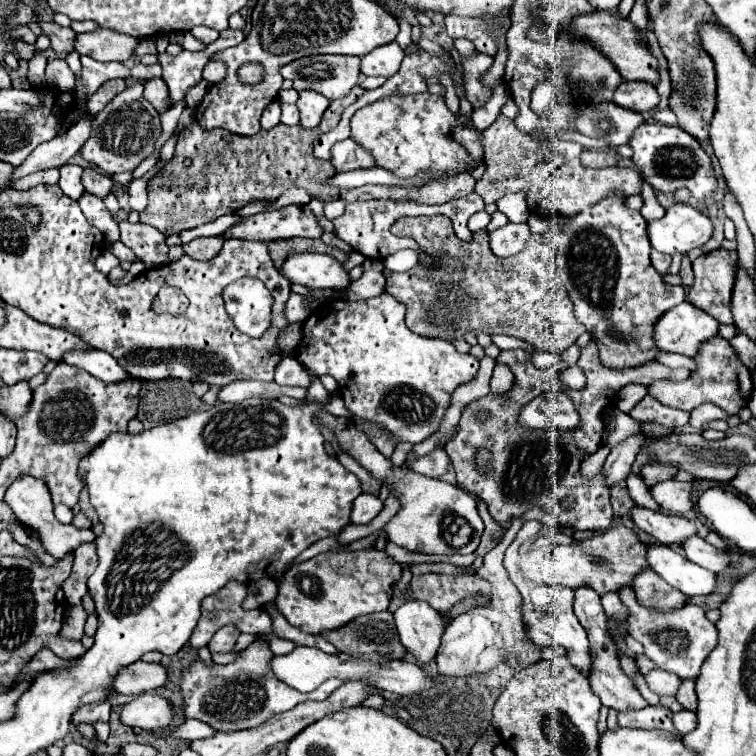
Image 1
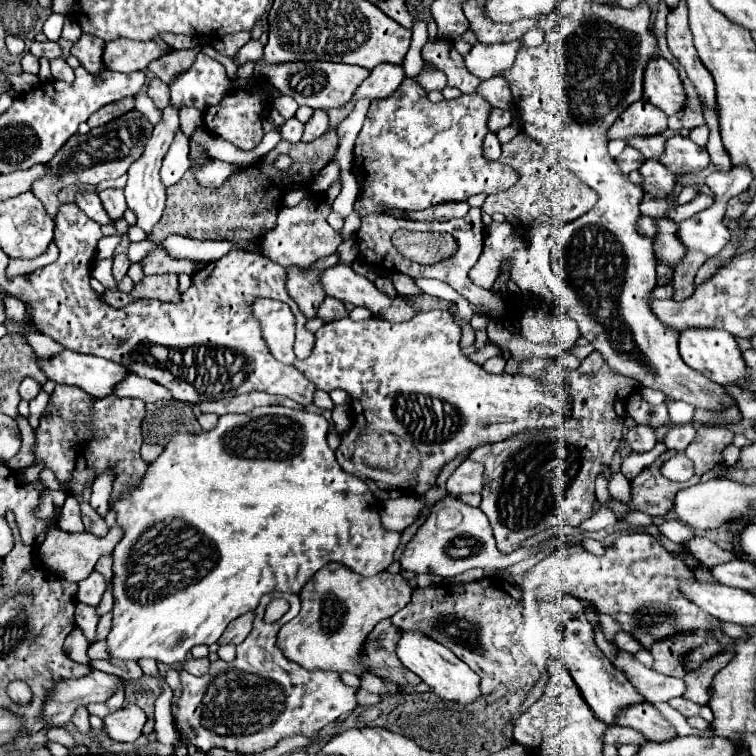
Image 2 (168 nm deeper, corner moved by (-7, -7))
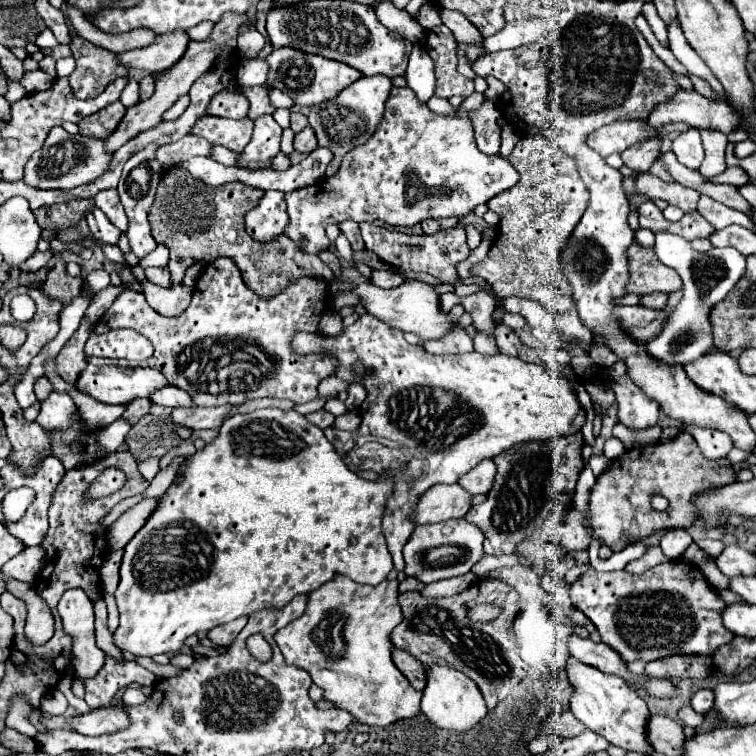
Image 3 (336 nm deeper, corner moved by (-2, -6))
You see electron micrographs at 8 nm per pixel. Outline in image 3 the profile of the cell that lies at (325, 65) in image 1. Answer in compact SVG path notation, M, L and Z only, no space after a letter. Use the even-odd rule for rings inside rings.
M294 47L276 49L274 53L270 53L266 57L266 61L270 65L268 85L274 87L274 89L280 89L286 95L290 95L296 101L296 105L306 105L306 107L332 99L344 87L348 87L350 83L354 83L362 77L360 71L356 71L356 69L352 69L352 67L340 63L340 61L330 61L326 57L320 57L320 55L302 53Z

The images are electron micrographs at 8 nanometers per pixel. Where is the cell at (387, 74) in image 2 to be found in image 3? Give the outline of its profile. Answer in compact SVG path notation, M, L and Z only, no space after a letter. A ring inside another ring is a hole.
M384 75L360 77L354 85L346 87L334 99L328 99L326 103L310 107L308 123L316 133L318 145L330 149L336 157L344 157L354 147L360 147L362 143L366 143L366 139L374 135L374 129L378 129L384 117L384 103L390 95L390 89L392 89L392 83Z

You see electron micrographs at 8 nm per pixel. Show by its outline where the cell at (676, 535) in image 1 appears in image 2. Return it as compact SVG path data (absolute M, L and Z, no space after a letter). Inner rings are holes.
M693 536L683 546L685 546L687 552L691 552L697 560L701 560L709 568L715 566L715 564L729 562L729 560L737 558L737 552L733 552L733 550L721 550L715 542L711 542L709 538L703 538L703 536Z

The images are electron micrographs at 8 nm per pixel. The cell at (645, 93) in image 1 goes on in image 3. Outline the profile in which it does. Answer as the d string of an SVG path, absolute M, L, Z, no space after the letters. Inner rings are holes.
M618 121L604 125L586 137L586 145L598 151L598 155L608 157L612 153L622 153L626 147L650 139L658 129L652 129L646 121Z

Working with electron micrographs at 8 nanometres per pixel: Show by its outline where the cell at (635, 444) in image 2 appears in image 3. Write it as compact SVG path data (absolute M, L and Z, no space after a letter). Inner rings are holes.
M628 375L616 379L612 389L616 393L618 419L622 425L626 425L628 429L634 429L634 431L656 425L658 413L660 413L658 403L654 399L646 397L642 393L642 389L638 389L634 385L634 381L628 379Z

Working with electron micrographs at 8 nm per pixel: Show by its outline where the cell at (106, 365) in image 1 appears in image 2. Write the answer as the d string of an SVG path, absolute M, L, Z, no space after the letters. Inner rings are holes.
M127 374L115 388L113 388L115 396L127 396L127 398L139 398L143 402L157 402L157 400L169 400L171 392L167 388L163 388L161 384L135 376L135 374Z

